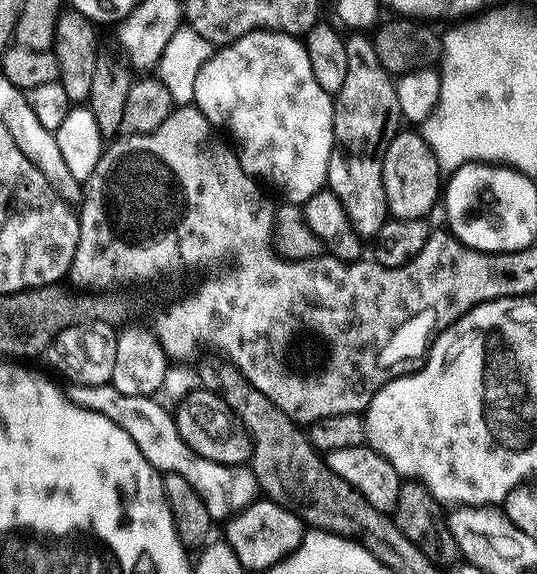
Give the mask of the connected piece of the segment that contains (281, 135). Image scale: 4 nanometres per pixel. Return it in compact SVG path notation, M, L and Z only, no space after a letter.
M259 29L250 35L244 35L242 39L238 39L234 43L219 46L213 52L211 59L204 64L202 71L198 71L198 79L194 83L194 104L202 111L202 115L206 115L206 119L211 125L219 127L231 138L244 170L261 182L269 181L284 196L285 202L303 206L304 202L310 199L310 195L325 188L328 180L328 160L334 144L334 97L333 94L322 91L322 87L318 87L318 79L314 79L314 70L310 67L310 55L306 55L306 47L299 36Z

